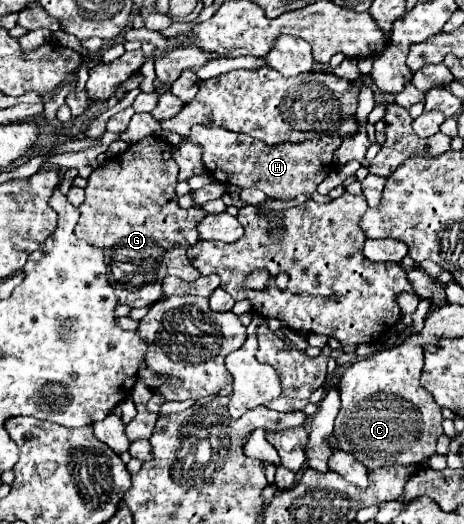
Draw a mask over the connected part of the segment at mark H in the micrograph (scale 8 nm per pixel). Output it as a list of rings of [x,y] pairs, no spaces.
[[[194,126],[188,140],[204,148],[204,164],[216,182],[234,184],[238,188],[258,188],[268,194],[268,198],[276,200],[292,200],[298,194],[314,192],[318,184],[332,172],[332,156],[340,146],[338,136],[324,136],[322,140],[308,140],[302,144],[284,142],[278,146],[268,146],[260,140],[252,140],[252,136],[214,126]]]

